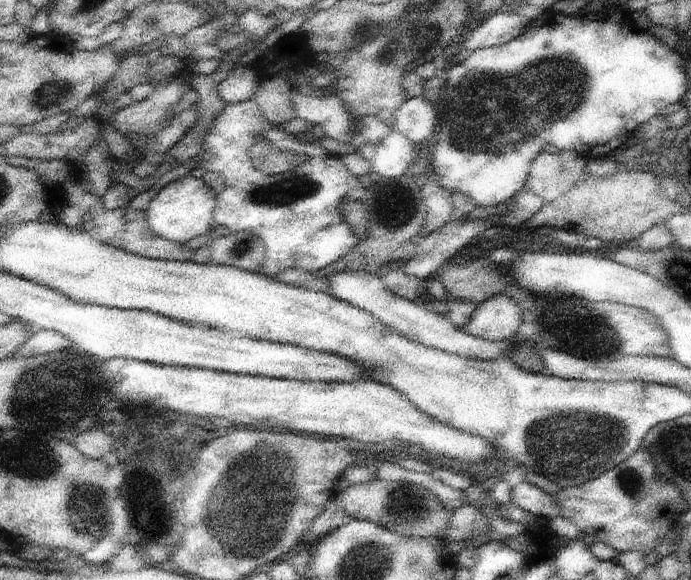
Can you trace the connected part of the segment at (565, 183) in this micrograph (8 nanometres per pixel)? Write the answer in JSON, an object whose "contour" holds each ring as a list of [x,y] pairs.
{"contour":[[[544,150],[529,165],[528,182],[532,190],[545,200],[562,196],[582,178],[587,159],[574,150],[556,154]]]}

